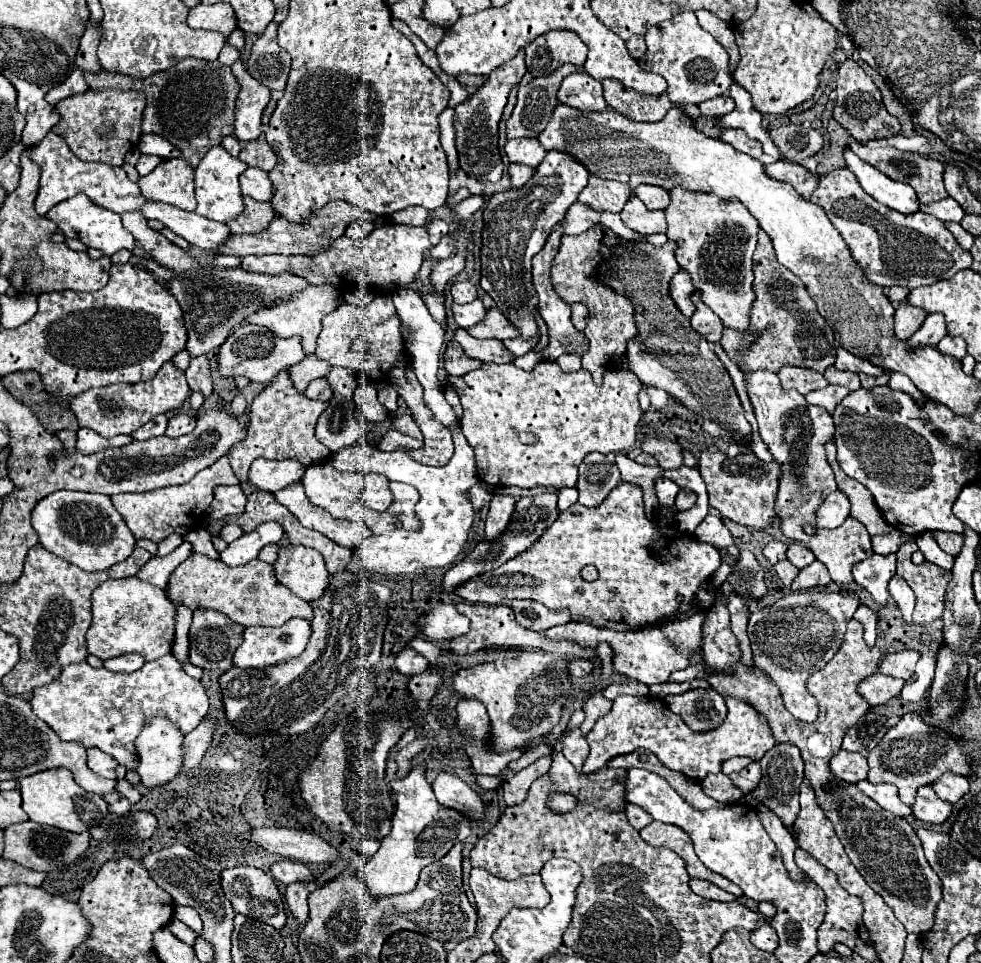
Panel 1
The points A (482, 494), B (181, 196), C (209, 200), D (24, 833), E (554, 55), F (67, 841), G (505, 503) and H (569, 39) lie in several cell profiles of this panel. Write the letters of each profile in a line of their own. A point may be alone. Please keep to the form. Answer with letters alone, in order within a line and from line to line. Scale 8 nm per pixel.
A
B
C
D F
E H
G

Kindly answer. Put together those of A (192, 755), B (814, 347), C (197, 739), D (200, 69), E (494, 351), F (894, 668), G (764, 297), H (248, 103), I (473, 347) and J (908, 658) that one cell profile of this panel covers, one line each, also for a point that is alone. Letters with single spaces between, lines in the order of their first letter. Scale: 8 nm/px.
A C
B G
D
E I
F J
H

